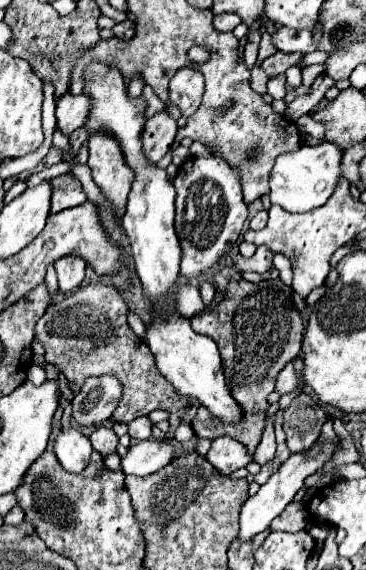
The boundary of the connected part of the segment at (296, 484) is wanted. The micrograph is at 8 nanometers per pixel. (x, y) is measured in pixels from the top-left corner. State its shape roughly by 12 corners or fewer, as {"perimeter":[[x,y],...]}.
{"perimeter":[[332,444],[316,456],[292,454],[240,512],[238,538],[266,530],[304,480],[332,460]]}

